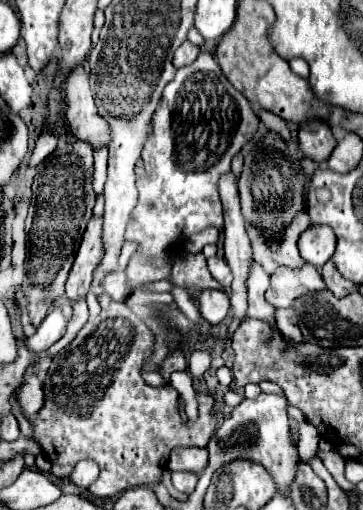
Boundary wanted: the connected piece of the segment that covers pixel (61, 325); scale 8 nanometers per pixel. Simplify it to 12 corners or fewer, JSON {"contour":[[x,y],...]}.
{"contour":[[54,307],[38,331],[26,339],[40,351],[64,337],[68,321]]}

